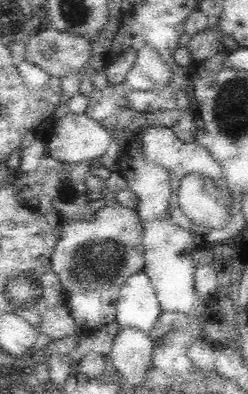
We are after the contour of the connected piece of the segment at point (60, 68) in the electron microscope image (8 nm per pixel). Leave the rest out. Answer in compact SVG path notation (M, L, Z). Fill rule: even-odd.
M41 28L27 38L23 57L48 75L64 77L81 74L90 61L92 41L72 32Z

